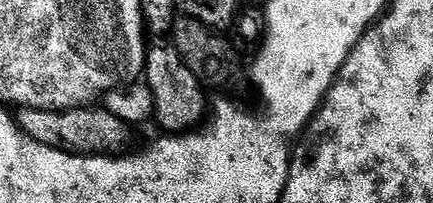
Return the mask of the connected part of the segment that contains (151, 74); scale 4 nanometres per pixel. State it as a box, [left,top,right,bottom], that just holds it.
[142,42,210,133]

